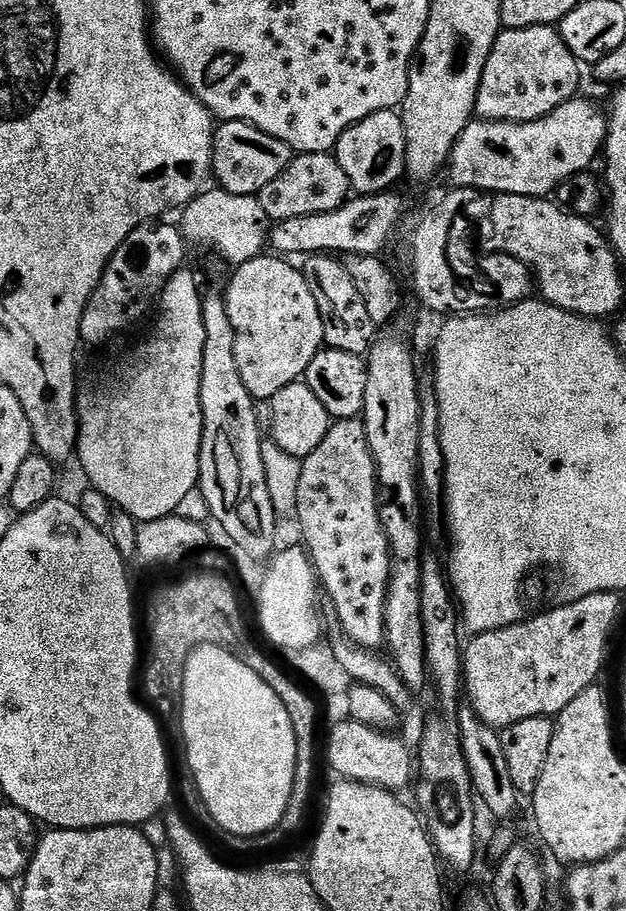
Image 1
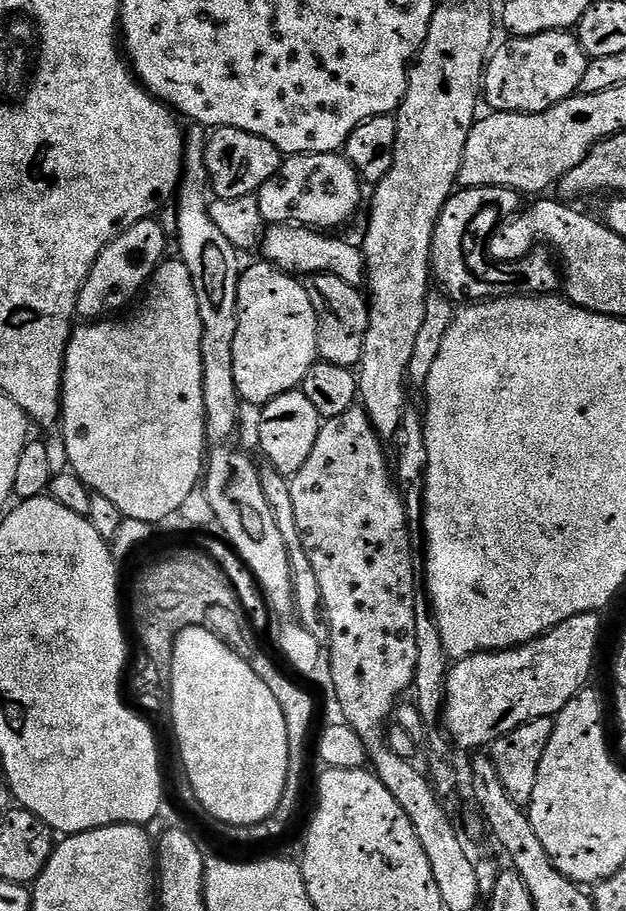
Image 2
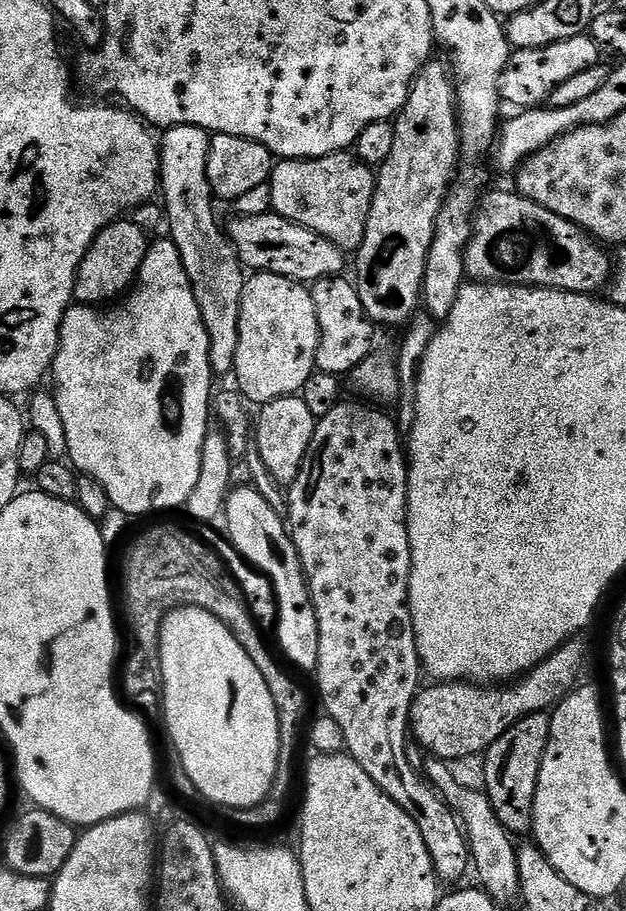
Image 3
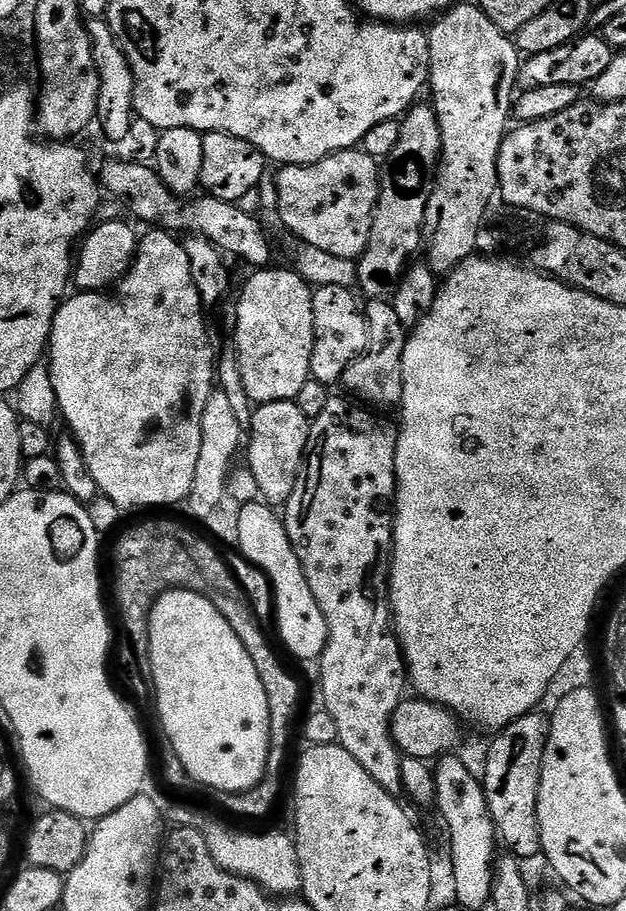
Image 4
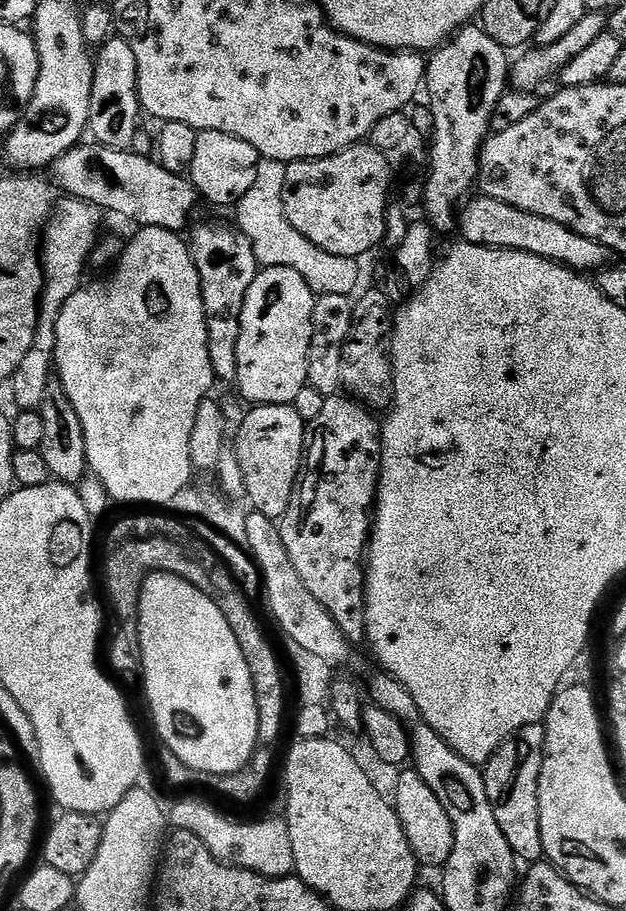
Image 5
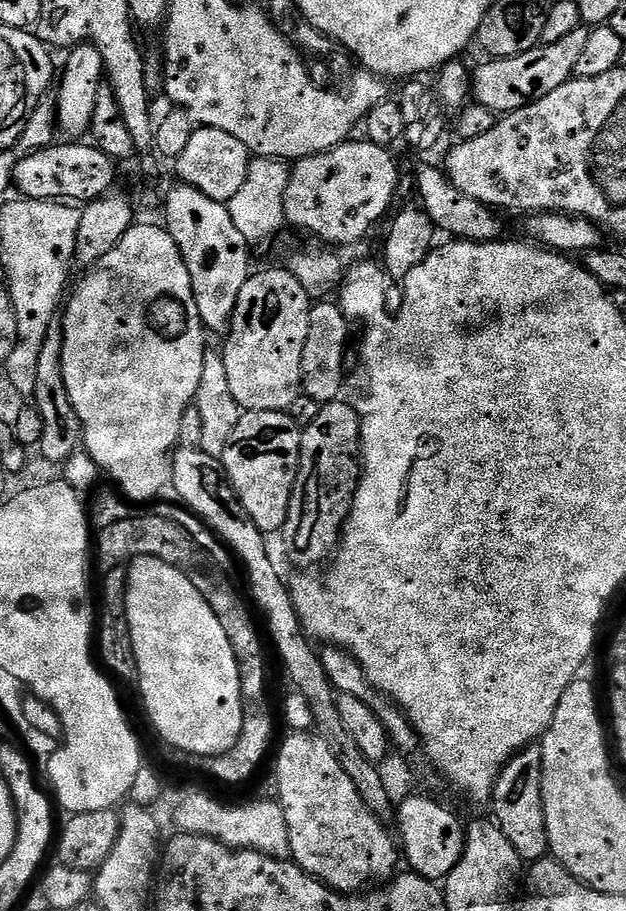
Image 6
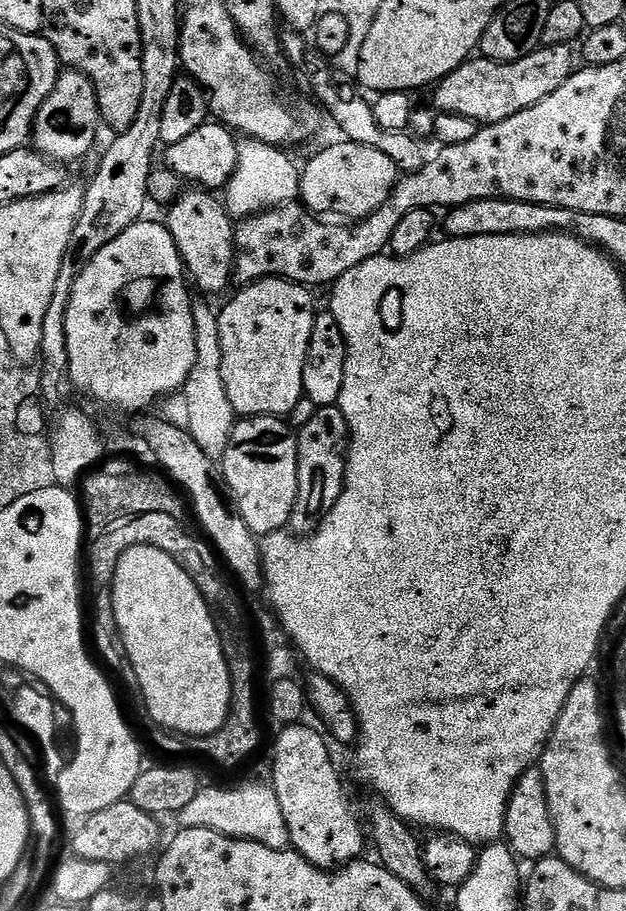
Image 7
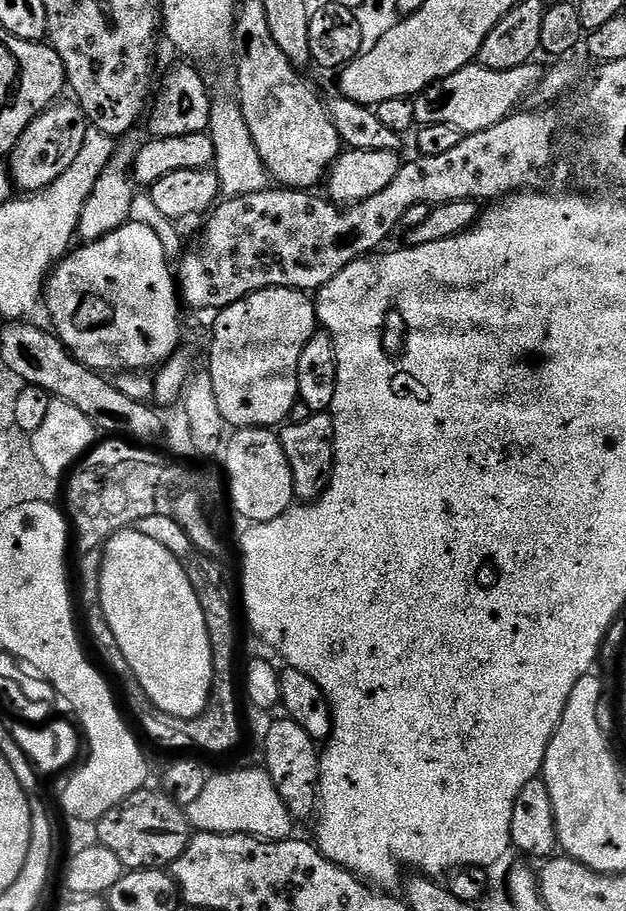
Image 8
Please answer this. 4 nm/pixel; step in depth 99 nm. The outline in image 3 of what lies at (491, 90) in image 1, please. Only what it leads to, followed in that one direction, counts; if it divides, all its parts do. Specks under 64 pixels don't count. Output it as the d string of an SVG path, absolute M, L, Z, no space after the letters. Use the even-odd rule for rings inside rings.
M591 35L566 38L566 42L554 42L538 50L515 49L506 62L506 70L500 79L500 99L505 105L513 104L516 110L539 108L551 101L554 90L574 78L574 74L582 74L582 70L590 70L601 63L602 53L592 40Z

